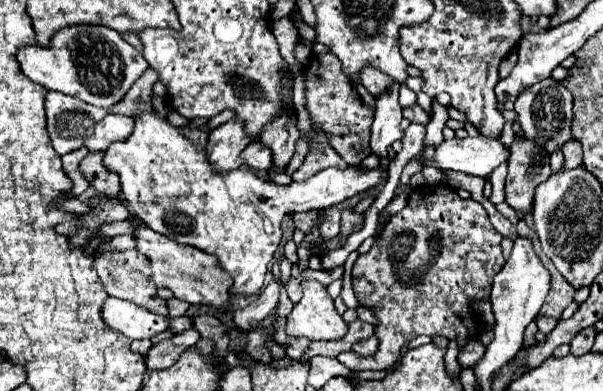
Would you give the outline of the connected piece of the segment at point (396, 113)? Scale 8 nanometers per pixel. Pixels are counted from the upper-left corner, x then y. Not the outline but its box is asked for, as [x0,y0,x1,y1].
[371,81,403,157]

